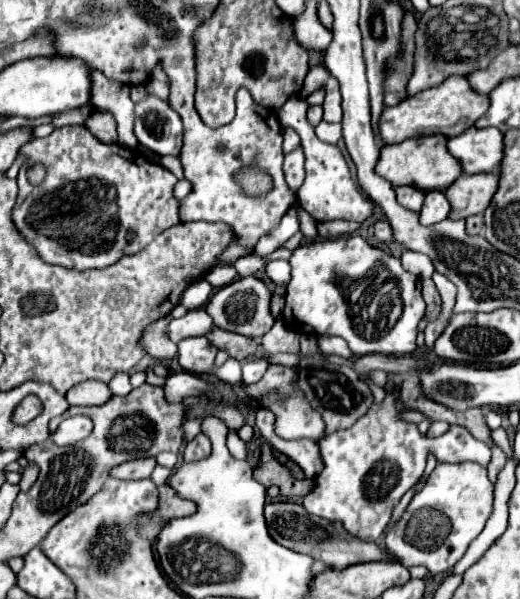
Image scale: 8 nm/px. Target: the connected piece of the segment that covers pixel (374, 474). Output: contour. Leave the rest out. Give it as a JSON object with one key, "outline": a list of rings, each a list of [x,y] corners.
{"outline":[[[388,393],[382,405],[374,403],[352,427],[338,429],[318,441],[324,471],[316,477],[312,493],[302,499],[308,513],[328,521],[340,521],[350,535],[366,543],[374,543],[384,533],[392,509],[424,473],[428,455],[434,455],[438,463],[476,461],[488,465],[490,461],[490,447],[474,439],[466,427],[451,425],[448,433],[437,438],[437,443],[420,435],[414,423],[398,417],[404,407],[402,403],[394,403],[394,399],[396,395]]]}

